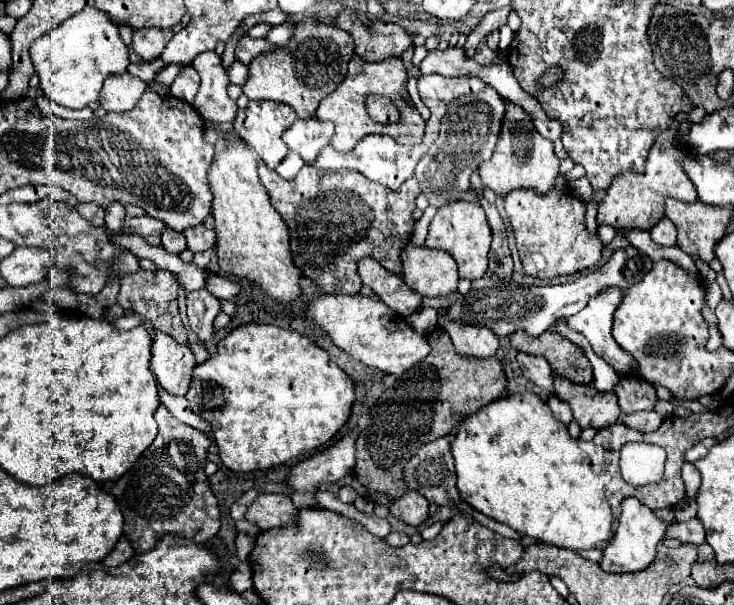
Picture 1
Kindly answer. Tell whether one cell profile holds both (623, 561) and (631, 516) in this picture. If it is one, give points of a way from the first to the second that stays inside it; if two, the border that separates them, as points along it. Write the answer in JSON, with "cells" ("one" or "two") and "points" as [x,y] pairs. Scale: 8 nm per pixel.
{"cells":"one","points":[[628,548]]}

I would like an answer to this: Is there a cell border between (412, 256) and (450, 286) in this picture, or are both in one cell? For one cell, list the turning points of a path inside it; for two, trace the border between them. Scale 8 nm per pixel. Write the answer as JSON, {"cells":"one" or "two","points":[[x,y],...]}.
{"cells":"one","points":[[427,271]]}

